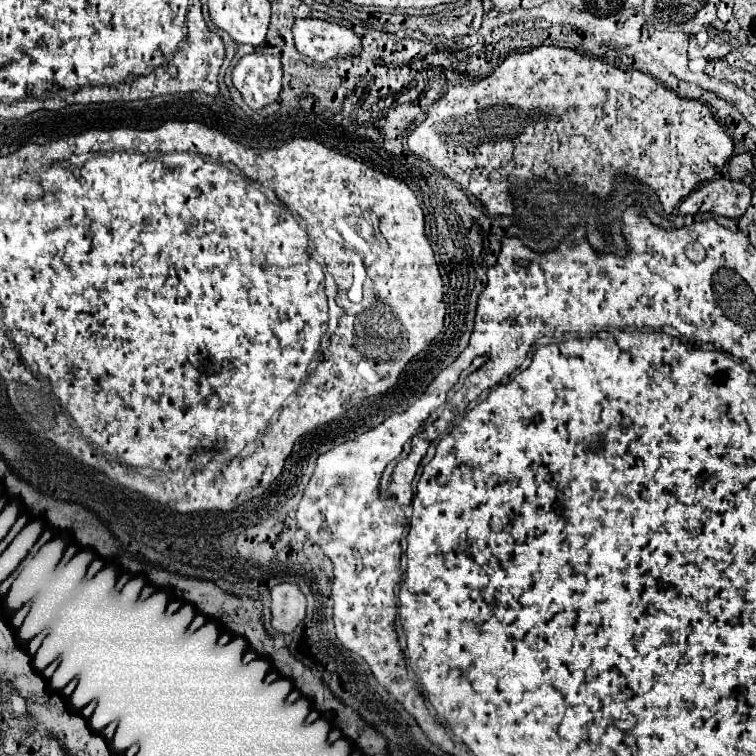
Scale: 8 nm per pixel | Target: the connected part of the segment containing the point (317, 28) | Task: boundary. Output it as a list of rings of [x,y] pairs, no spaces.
[[[297,19],[293,25],[297,51],[305,57],[323,63],[331,57],[357,55],[361,51],[359,37],[351,29],[321,19]]]

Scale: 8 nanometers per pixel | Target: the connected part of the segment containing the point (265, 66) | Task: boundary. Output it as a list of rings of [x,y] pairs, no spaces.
[[[245,55],[235,65],[233,73],[233,85],[241,93],[243,101],[251,109],[259,109],[263,105],[269,105],[277,101],[281,91],[281,63],[273,57],[263,55]]]

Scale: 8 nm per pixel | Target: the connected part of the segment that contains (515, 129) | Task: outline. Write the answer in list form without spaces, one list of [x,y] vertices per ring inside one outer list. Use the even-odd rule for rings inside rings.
[[[537,47],[527,53],[511,53],[493,75],[477,85],[451,87],[443,99],[427,109],[427,119],[407,137],[407,143],[421,159],[473,193],[493,215],[513,215],[516,190],[520,190],[525,179],[533,177],[549,179],[561,189],[587,191],[599,199],[607,199],[613,191],[613,175],[629,173],[657,193],[665,213],[671,213],[687,195],[679,205],[683,215],[713,213],[741,217],[751,201],[751,189],[745,183],[713,179],[729,163],[733,141],[707,105],[677,97],[643,71],[621,71],[609,63],[601,63],[597,57],[563,47]]]

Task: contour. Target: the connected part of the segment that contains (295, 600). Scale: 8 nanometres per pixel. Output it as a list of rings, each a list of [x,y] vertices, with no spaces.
[[[281,583],[271,589],[271,625],[279,633],[293,633],[295,627],[305,619],[305,595],[297,585]]]

